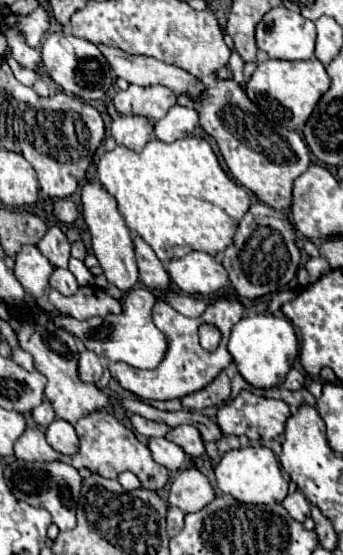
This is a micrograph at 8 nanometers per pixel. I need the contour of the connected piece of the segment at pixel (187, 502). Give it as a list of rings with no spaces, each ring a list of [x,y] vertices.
[[[187,468],[177,474],[169,488],[169,506],[181,508],[185,514],[205,508],[215,498],[215,492],[205,474],[197,468]]]

